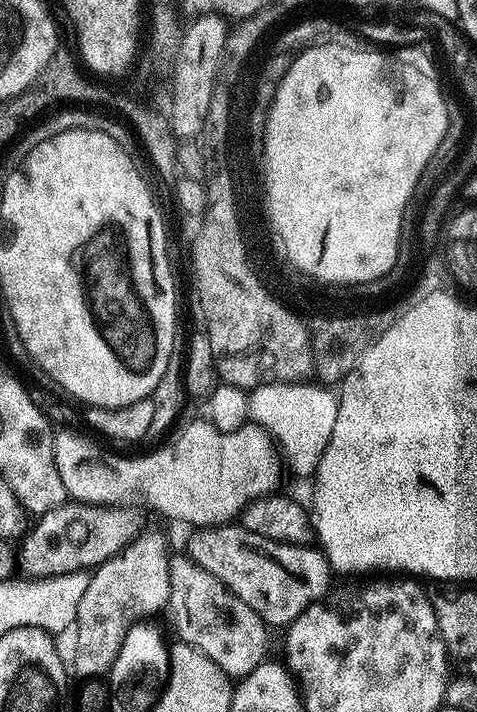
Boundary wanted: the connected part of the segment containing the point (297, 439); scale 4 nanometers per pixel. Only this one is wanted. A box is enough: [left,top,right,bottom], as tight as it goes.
[247,382,338,477]

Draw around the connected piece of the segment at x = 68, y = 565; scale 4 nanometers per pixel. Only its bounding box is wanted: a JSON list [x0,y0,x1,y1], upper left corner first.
[18,502,138,577]

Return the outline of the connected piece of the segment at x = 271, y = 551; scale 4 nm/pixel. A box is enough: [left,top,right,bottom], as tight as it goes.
[191,522,333,629]

